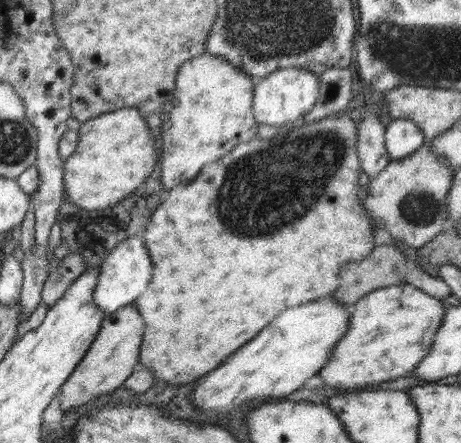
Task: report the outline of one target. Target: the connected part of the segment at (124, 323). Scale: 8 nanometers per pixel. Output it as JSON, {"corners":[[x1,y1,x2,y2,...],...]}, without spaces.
{"corners":[[134,306,119,308,102,319,98,334,86,351,84,358,78,363,74,372,60,387,60,410,62,413,83,404,89,404,96,398,112,393,124,385,124,381,132,374,139,363,140,342,146,322,140,314,134,312]]}

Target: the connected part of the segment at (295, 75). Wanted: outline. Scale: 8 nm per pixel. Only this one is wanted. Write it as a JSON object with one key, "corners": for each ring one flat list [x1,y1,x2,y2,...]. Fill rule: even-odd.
{"corners":[[285,68,271,72,255,81,253,88,253,116,259,125,296,125,312,110,319,95,318,77,303,68]]}

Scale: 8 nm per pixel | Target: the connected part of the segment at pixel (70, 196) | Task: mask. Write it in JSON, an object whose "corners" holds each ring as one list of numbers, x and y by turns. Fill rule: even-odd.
{"corners":[[135,108,103,113,81,124,78,144,65,161,63,172,66,200,77,207,98,211,116,206,136,192,157,163,157,137]]}

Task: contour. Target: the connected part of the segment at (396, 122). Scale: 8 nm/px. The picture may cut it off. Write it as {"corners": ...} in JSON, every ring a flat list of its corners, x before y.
{"corners":[[396,118,385,126,385,147,391,160,404,159,424,144,423,132,413,121]]}

